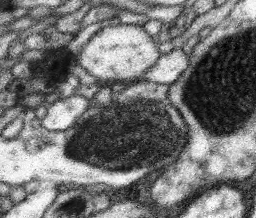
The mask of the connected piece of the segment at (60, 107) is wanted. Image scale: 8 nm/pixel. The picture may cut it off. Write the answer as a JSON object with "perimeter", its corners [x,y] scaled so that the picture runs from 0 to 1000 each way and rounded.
{"perimeter":[[[297,436],[227,450],[184,486],[184,509],[148,555],[188,601],[258,601],[352,486],[352,459]]]}

